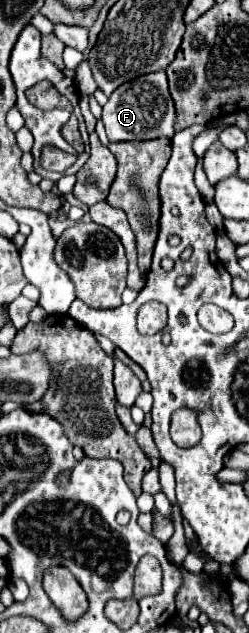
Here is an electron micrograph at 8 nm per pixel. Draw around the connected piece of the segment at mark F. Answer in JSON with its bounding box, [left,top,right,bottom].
[103,72,175,142]

